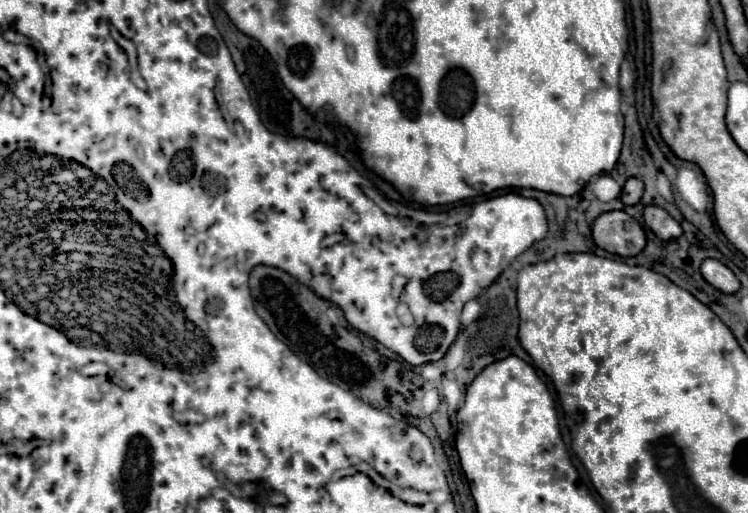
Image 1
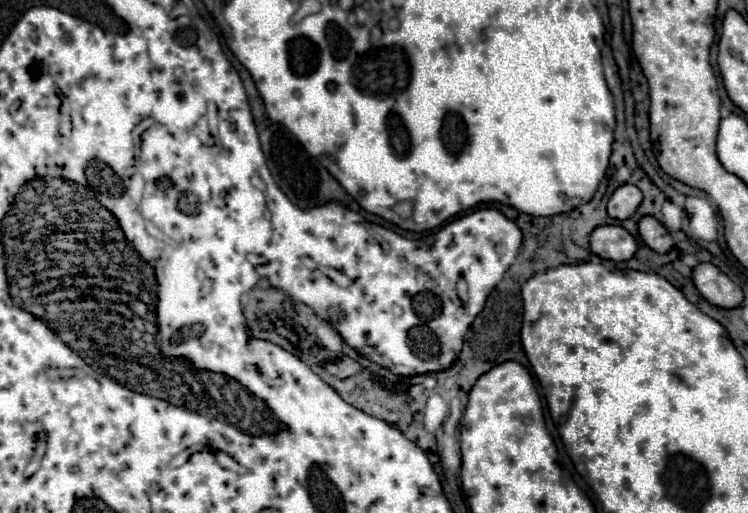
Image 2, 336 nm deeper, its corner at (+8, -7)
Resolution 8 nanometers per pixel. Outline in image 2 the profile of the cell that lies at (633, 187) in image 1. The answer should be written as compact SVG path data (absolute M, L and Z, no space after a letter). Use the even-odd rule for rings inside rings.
M622 184L608 200L608 214L616 220L630 218L642 202L642 192L634 184Z

